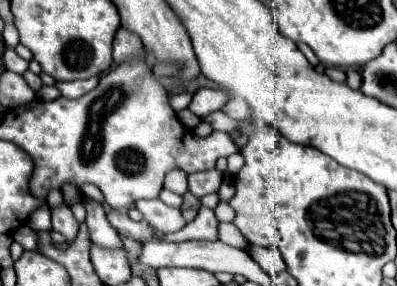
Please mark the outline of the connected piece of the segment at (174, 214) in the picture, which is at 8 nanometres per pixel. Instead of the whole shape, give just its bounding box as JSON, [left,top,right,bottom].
[136,199,186,235]

